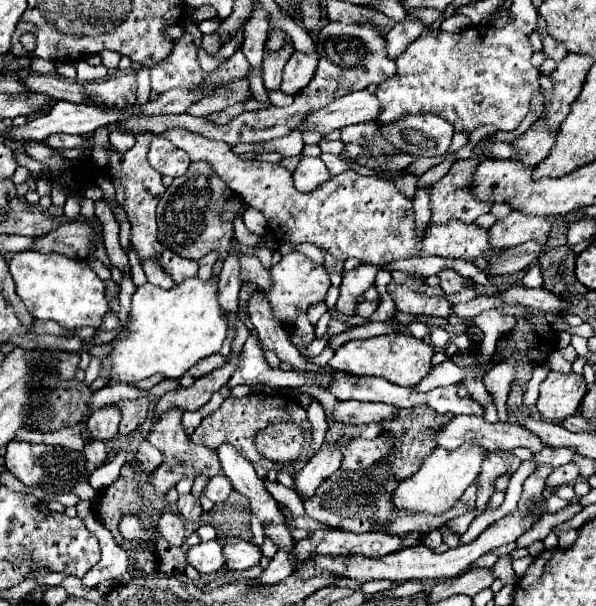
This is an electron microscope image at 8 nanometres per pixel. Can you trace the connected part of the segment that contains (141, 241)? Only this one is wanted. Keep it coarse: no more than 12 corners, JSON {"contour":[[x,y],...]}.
{"contour":[[152,133],[136,135],[106,169],[126,187],[130,243],[180,283],[198,261],[178,257],[156,239],[162,175],[148,163]]}

